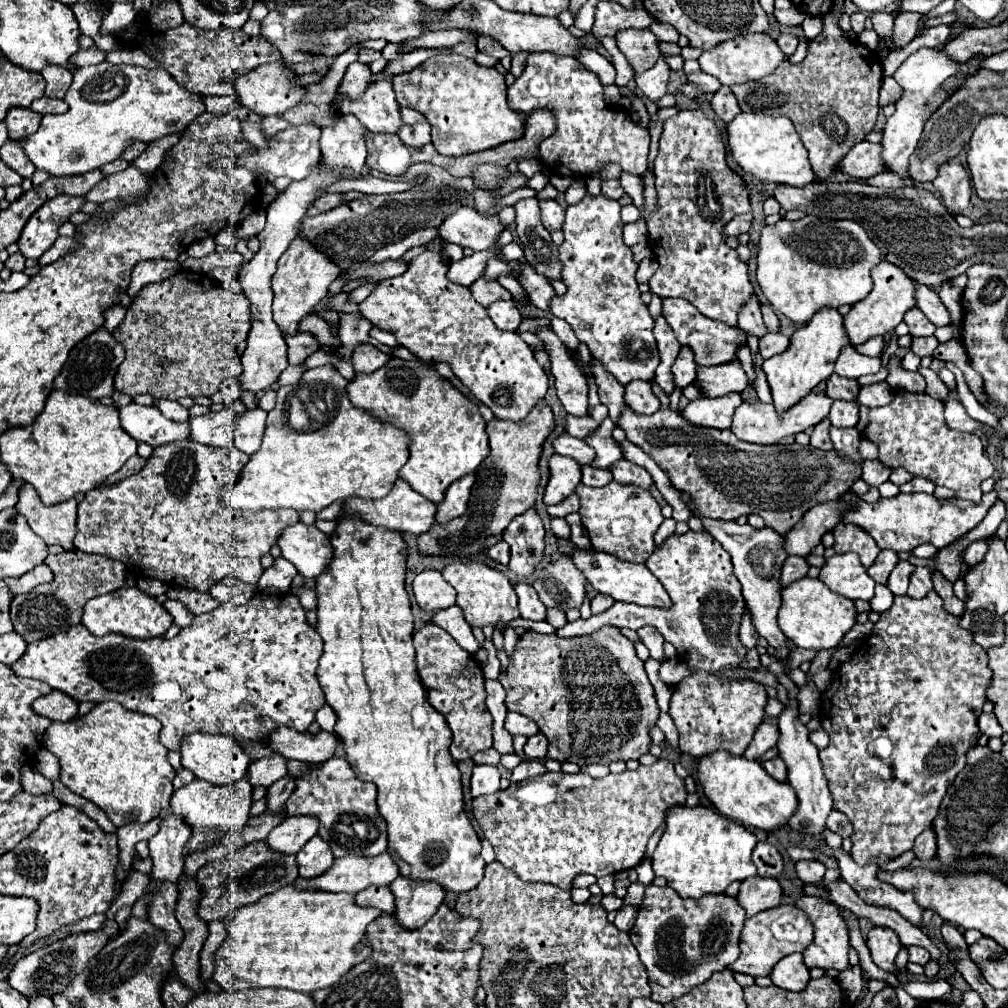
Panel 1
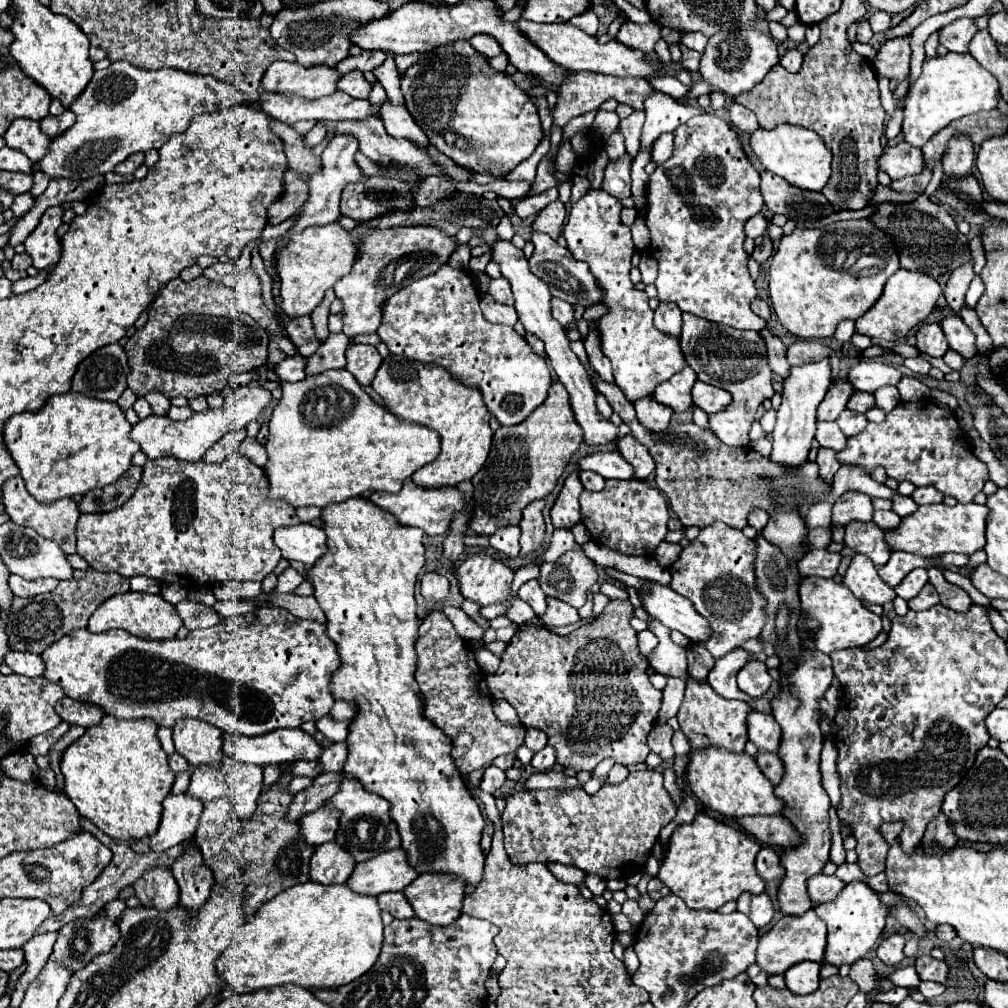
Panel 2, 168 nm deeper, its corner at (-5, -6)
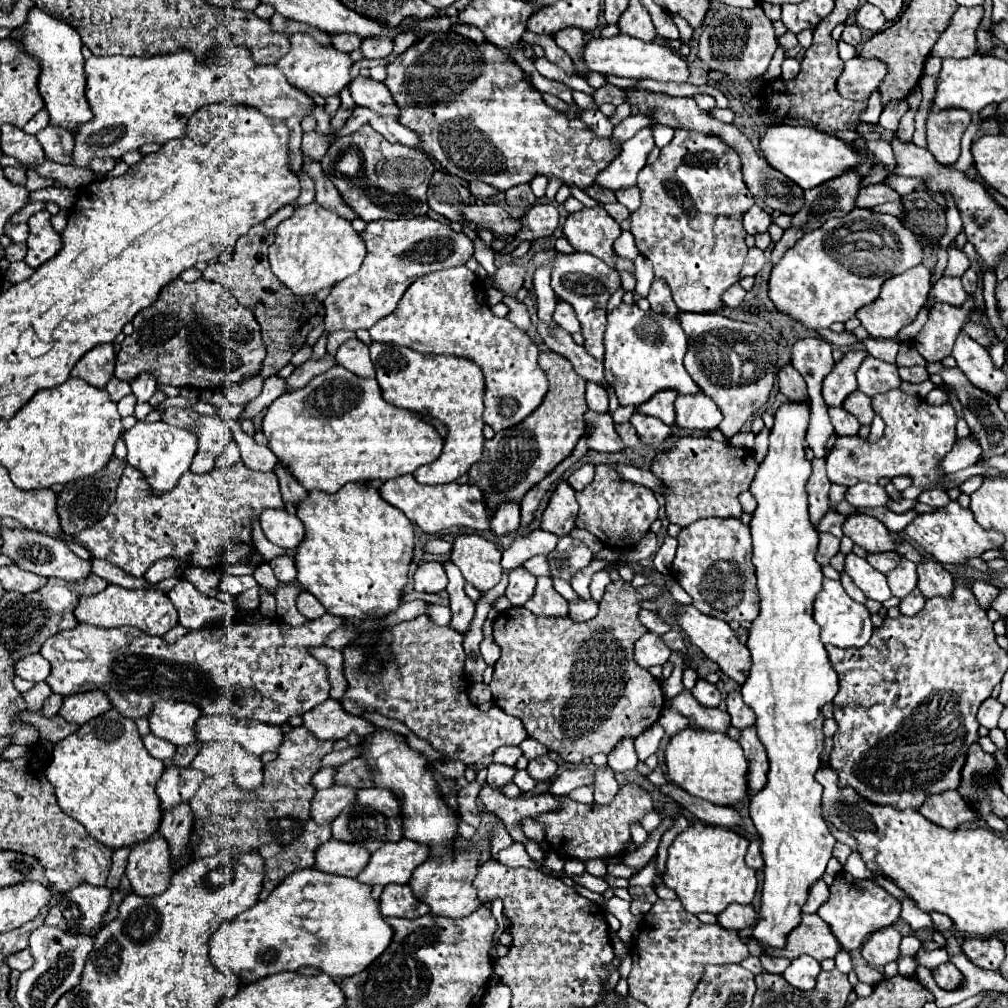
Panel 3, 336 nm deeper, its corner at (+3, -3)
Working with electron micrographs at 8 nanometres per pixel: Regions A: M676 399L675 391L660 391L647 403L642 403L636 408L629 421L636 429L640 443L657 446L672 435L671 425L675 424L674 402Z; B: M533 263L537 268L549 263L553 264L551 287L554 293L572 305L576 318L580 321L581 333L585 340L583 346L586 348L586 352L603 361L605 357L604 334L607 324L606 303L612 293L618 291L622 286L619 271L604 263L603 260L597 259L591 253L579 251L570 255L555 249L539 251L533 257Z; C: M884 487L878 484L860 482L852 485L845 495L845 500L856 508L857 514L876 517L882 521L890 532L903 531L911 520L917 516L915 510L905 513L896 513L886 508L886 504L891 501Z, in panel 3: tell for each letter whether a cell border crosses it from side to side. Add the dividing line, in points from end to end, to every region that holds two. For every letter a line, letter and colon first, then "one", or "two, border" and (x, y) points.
A: two, border (635, 412), (655, 417), (670, 426)
B: one
C: two, border (885, 506), (858, 506), (856, 508)

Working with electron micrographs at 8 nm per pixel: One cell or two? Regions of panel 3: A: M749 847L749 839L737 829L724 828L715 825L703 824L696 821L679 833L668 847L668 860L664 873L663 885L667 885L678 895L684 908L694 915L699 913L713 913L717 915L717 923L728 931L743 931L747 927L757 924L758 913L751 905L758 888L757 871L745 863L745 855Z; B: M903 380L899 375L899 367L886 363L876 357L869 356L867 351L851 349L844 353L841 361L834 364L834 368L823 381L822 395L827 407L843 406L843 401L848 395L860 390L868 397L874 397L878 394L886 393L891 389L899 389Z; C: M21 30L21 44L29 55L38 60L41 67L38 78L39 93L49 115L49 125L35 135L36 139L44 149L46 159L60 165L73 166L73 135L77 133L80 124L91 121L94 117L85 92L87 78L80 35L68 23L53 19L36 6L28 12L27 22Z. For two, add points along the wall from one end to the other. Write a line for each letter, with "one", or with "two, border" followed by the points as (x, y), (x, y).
A: two, border (750, 905), (732, 902), (717, 915)
B: two, border (868, 355), (854, 373), (858, 389)
C: two, border (49, 124), (62, 127), (72, 136)

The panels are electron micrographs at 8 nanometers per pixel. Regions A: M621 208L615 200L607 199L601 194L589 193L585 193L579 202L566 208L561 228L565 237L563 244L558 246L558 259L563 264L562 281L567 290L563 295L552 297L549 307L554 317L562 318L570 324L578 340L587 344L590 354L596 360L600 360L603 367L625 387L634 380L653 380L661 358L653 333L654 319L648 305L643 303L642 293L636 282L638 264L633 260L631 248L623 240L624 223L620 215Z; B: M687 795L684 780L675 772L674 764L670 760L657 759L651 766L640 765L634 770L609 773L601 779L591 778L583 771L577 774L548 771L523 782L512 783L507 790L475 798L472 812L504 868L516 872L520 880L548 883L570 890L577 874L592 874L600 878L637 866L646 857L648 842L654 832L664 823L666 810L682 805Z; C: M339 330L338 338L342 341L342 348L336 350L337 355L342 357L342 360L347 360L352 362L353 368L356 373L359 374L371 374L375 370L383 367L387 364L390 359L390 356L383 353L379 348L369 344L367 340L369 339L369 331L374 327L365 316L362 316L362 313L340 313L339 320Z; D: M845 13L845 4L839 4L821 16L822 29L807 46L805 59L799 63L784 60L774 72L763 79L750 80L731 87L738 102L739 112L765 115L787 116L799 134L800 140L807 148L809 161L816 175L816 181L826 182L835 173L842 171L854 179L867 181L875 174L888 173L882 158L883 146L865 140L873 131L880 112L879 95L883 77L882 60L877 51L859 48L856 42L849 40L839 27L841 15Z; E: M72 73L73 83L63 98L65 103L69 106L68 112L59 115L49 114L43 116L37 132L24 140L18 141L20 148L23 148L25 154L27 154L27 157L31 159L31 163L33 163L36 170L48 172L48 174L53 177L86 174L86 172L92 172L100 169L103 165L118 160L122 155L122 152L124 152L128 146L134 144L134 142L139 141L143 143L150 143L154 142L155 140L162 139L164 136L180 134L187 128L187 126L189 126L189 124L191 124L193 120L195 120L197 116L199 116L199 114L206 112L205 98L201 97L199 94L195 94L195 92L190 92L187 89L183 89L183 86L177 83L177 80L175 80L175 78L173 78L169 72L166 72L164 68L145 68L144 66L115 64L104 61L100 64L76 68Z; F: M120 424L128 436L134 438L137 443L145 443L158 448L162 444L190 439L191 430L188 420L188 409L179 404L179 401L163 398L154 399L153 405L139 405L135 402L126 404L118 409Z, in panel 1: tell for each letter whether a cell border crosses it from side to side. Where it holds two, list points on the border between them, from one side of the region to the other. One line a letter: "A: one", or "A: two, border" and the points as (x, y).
A: one
B: one
C: two, border (367, 342), (359, 343), (352, 350), (350, 360)
D: two, border (864, 140), (859, 141), (839, 161), (841, 170)
E: one
F: two, border (151, 405), (154, 405), (170, 419), (187, 421)

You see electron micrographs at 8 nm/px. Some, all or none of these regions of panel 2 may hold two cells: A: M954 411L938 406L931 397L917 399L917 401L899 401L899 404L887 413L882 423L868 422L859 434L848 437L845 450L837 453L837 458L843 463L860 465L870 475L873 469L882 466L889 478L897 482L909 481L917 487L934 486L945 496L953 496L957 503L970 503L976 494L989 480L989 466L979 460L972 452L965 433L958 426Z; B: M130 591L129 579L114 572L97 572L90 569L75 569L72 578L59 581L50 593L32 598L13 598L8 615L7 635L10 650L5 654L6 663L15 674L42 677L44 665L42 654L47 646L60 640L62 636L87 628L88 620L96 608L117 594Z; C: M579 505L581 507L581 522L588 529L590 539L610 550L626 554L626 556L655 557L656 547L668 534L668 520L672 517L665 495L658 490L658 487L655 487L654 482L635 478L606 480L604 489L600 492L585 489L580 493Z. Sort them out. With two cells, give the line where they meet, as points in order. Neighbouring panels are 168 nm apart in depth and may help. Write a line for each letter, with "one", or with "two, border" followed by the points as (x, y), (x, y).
A: one
B: two, border (10, 650), (31, 651), (38, 655)
C: one

